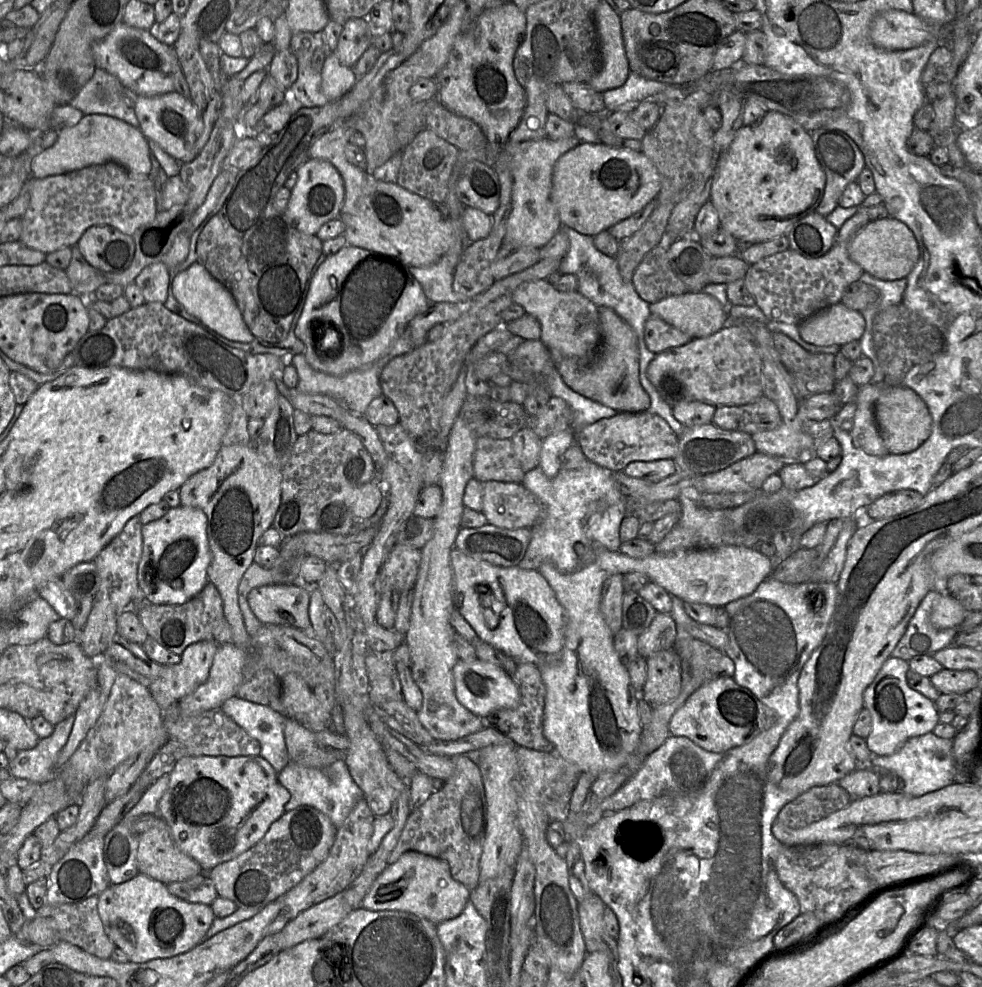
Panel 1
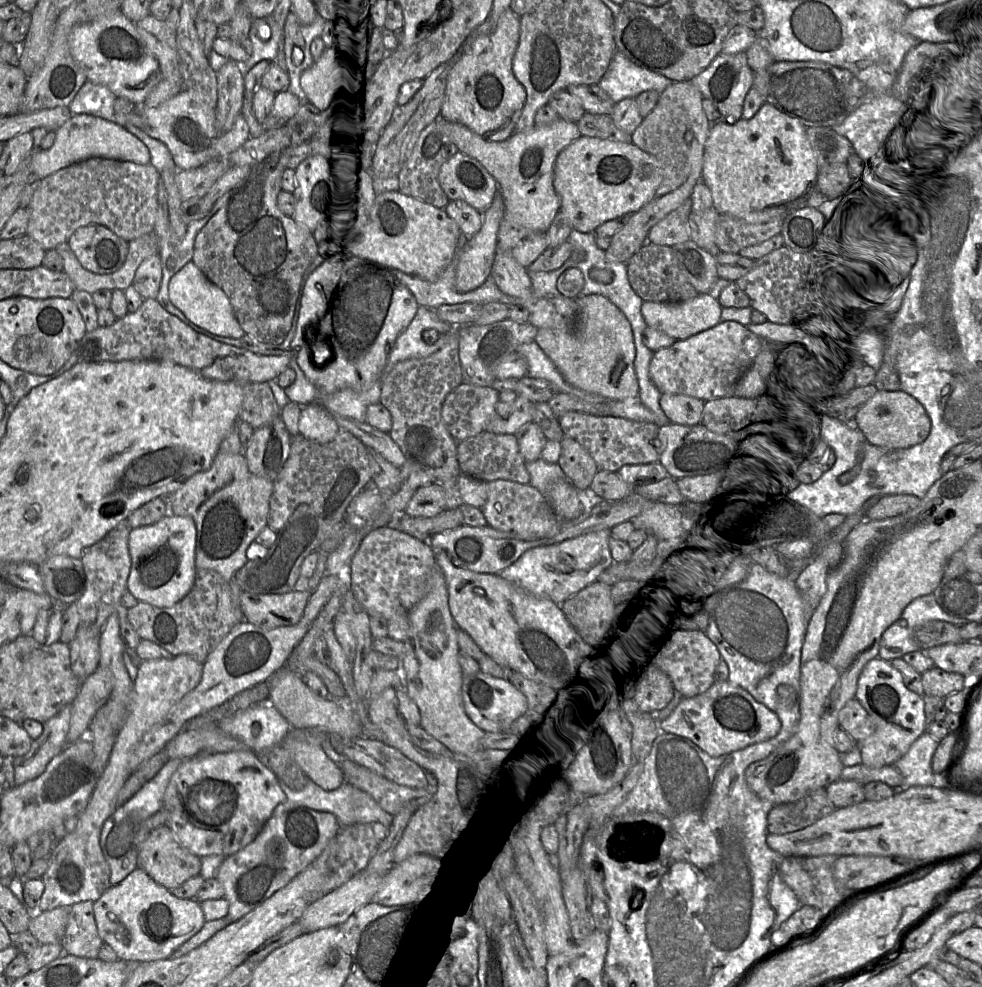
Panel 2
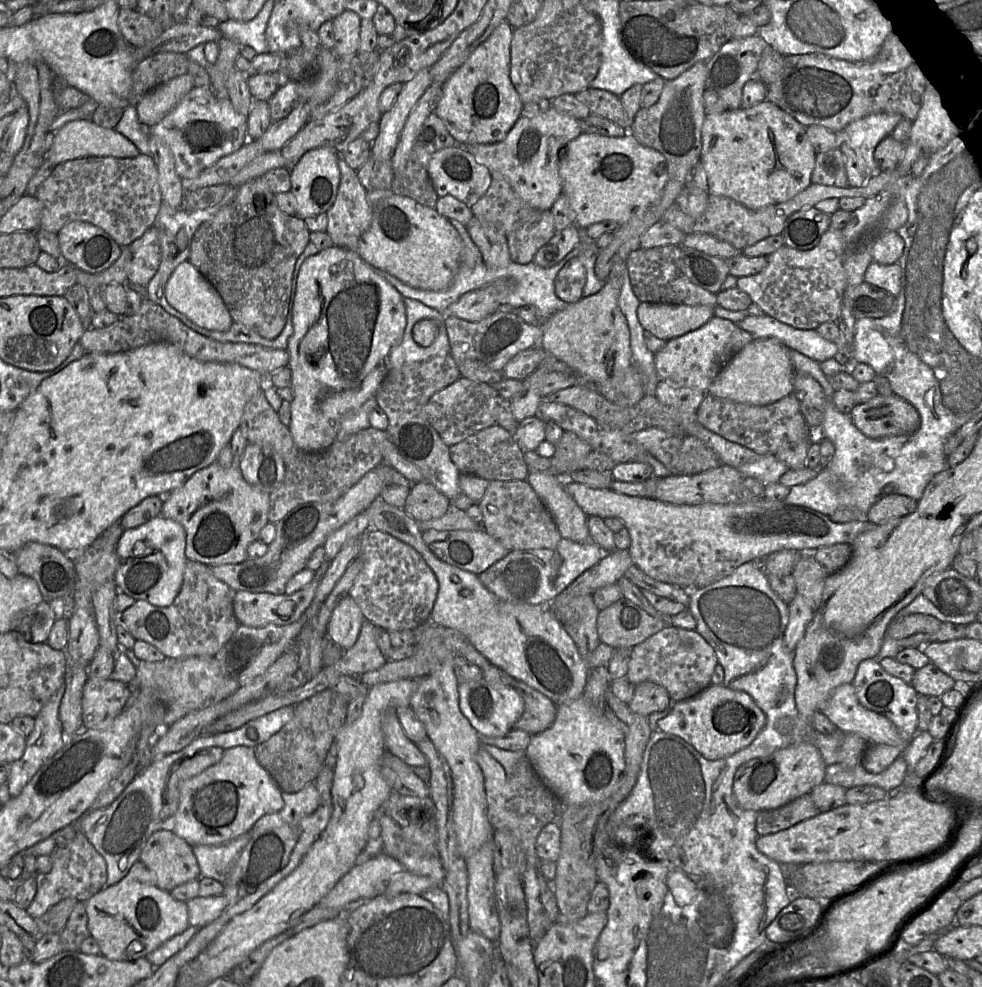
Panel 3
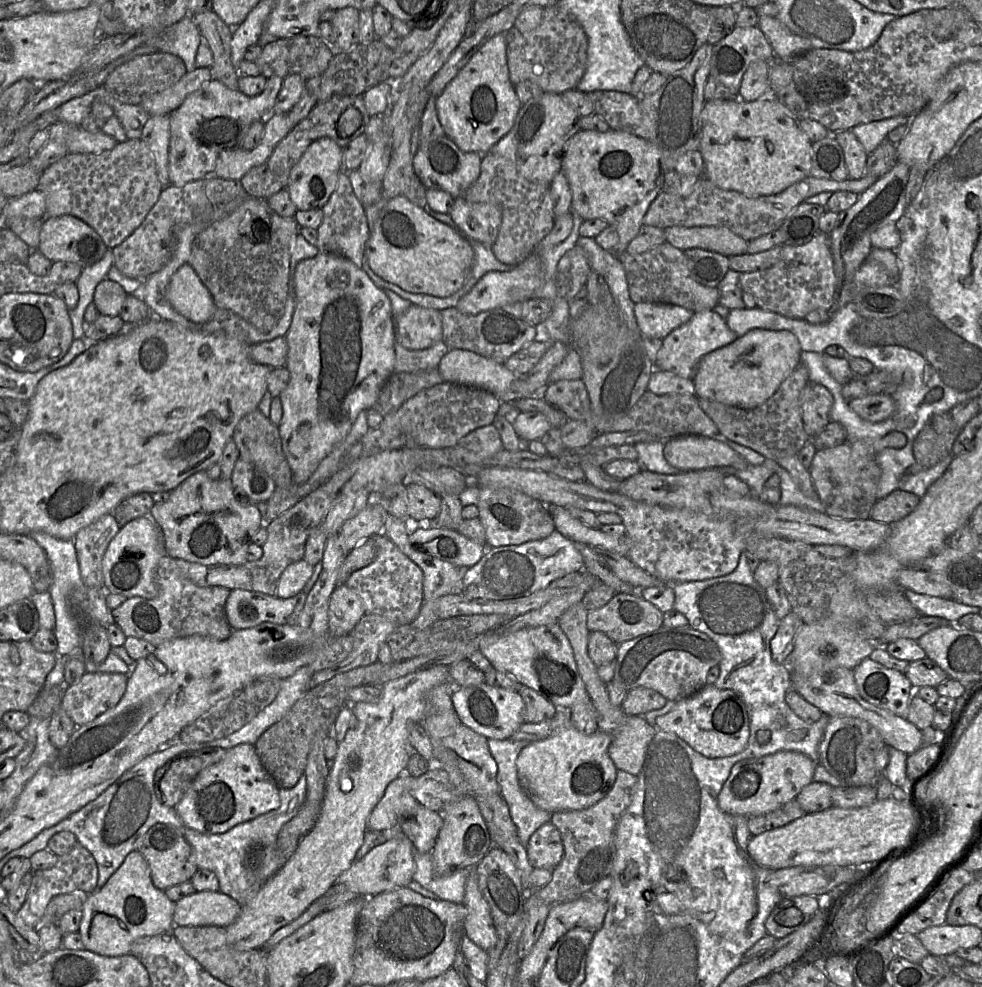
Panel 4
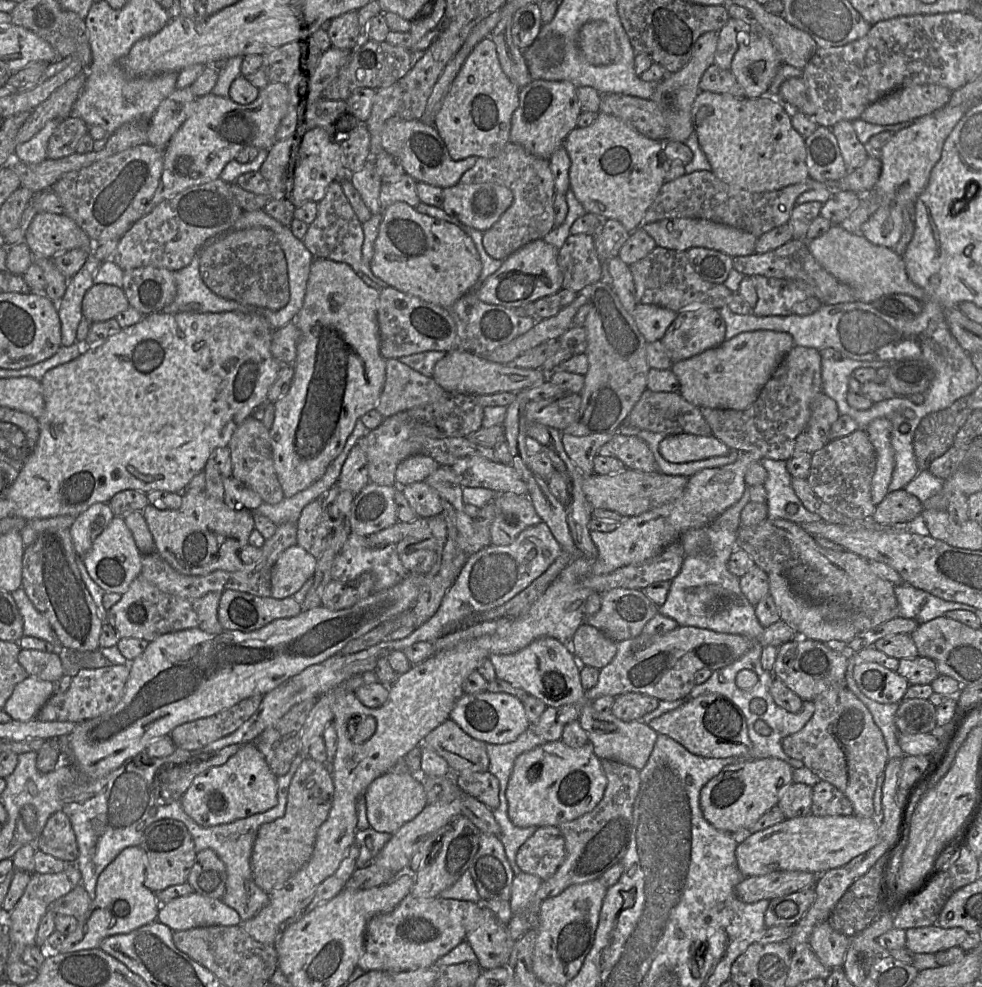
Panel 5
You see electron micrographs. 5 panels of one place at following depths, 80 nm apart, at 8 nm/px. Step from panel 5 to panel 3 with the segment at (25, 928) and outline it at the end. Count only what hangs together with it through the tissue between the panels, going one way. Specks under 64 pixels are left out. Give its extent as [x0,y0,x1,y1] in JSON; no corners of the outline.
[27,832,107,919]

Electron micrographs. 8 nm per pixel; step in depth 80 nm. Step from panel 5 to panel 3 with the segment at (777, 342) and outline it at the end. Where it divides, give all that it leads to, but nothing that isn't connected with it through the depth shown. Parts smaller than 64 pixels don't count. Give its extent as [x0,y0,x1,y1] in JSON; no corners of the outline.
[708,338,796,406]

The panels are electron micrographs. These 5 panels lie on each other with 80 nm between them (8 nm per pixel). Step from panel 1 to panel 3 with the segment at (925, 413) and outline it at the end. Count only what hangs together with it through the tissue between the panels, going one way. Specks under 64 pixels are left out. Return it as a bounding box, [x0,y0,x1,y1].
[850,394,921,439]

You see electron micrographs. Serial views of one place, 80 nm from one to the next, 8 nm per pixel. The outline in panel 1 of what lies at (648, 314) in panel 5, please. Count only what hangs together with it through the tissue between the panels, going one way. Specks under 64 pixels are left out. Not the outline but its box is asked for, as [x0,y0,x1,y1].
[649,292,729,339]

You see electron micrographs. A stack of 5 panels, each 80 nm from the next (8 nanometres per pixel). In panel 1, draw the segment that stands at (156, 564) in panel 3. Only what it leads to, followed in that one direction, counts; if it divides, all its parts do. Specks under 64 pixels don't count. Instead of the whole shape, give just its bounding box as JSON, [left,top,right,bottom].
[137,506,211,605]

